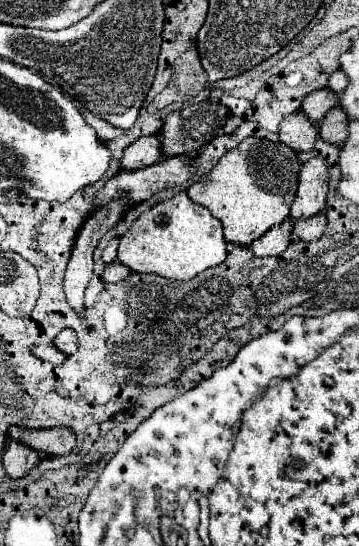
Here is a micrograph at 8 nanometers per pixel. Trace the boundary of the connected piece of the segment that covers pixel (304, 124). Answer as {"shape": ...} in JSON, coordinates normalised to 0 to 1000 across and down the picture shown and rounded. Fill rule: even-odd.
{"shape":[[[813,207],[780,225],[780,258],[819,277],[869,277],[891,244],[891,229],[847,207]]]}

